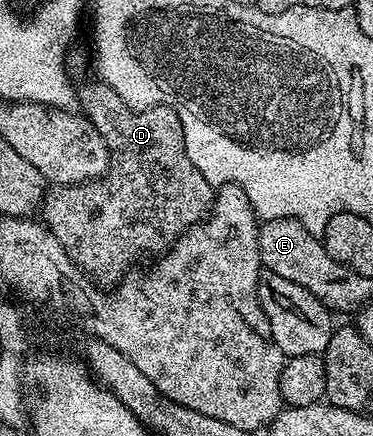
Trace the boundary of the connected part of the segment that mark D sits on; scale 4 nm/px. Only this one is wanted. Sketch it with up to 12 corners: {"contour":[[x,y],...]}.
{"contour":[[81,90],[102,178],[41,218],[88,278],[118,283],[202,222],[216,191],[172,106]]}

